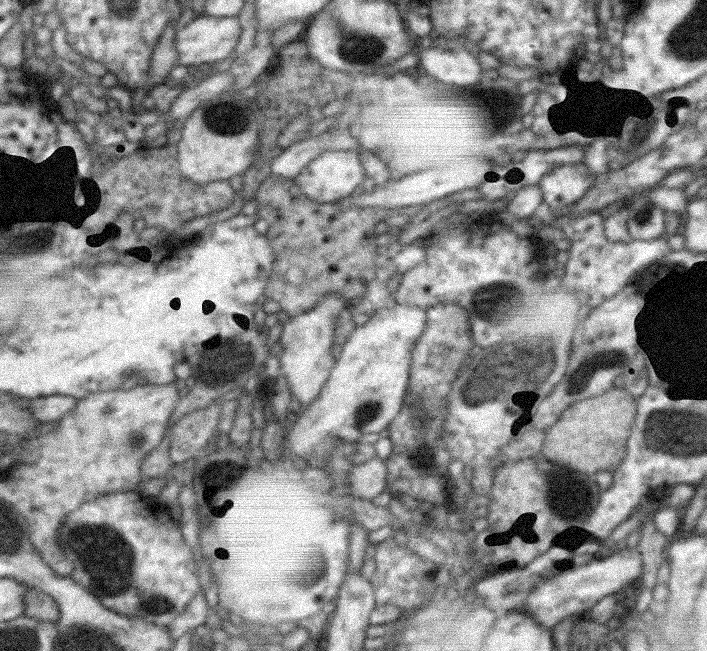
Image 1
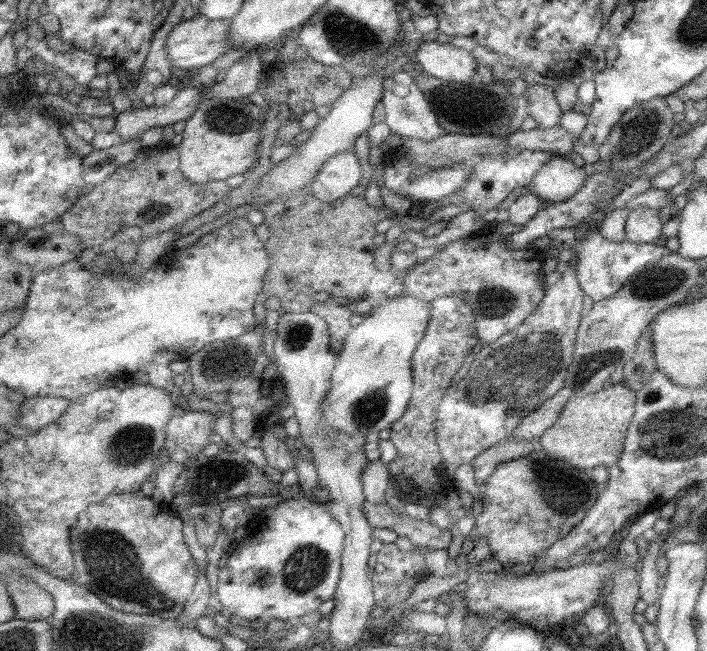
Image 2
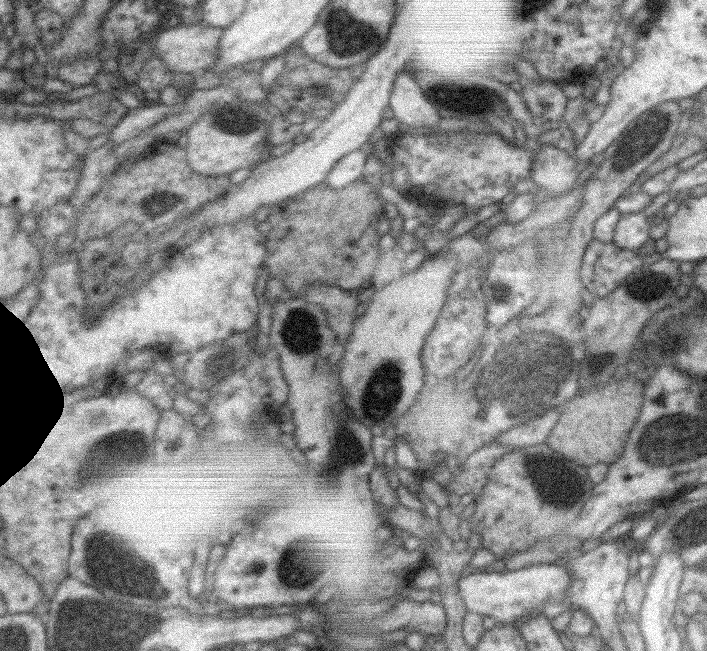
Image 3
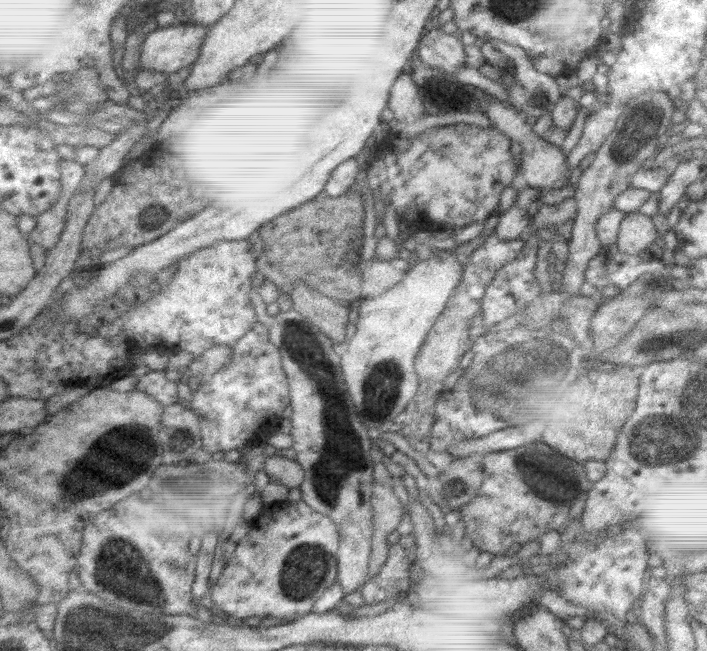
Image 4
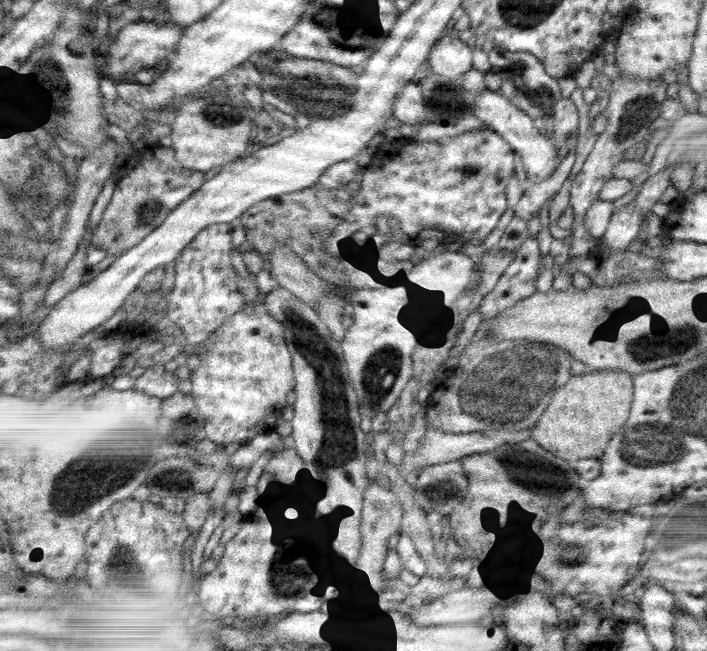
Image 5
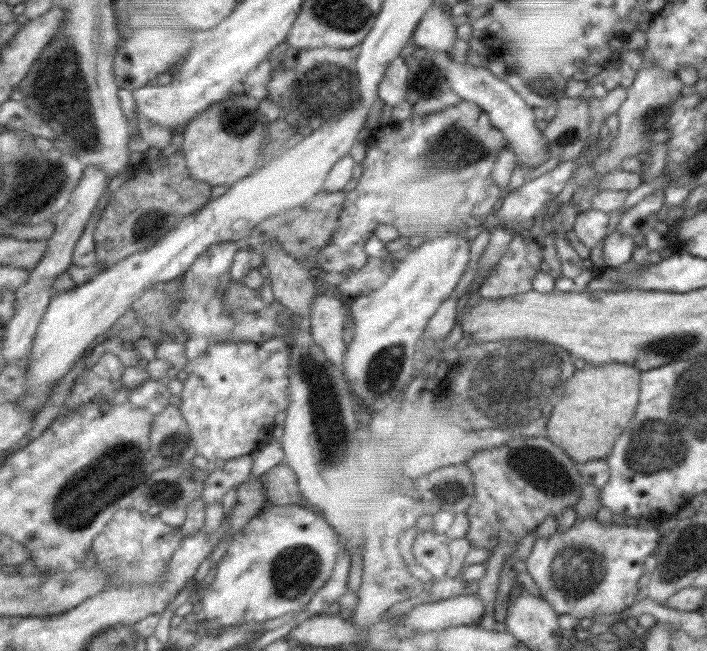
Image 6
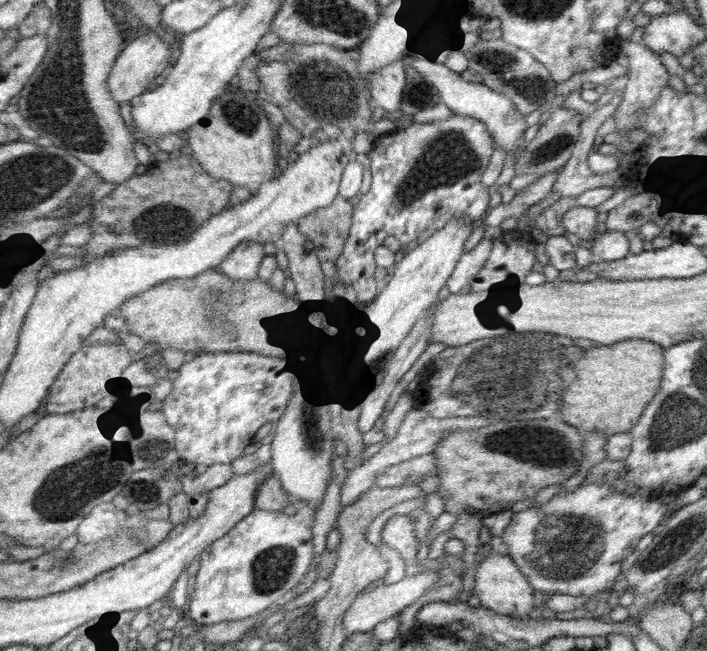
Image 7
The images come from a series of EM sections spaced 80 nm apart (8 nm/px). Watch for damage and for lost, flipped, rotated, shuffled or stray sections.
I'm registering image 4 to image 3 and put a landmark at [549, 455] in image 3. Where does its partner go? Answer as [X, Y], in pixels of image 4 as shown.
[545, 455]

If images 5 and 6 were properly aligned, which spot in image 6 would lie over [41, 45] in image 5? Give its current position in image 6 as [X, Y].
[59, 49]

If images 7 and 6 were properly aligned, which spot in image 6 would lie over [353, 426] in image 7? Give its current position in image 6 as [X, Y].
[373, 423]

